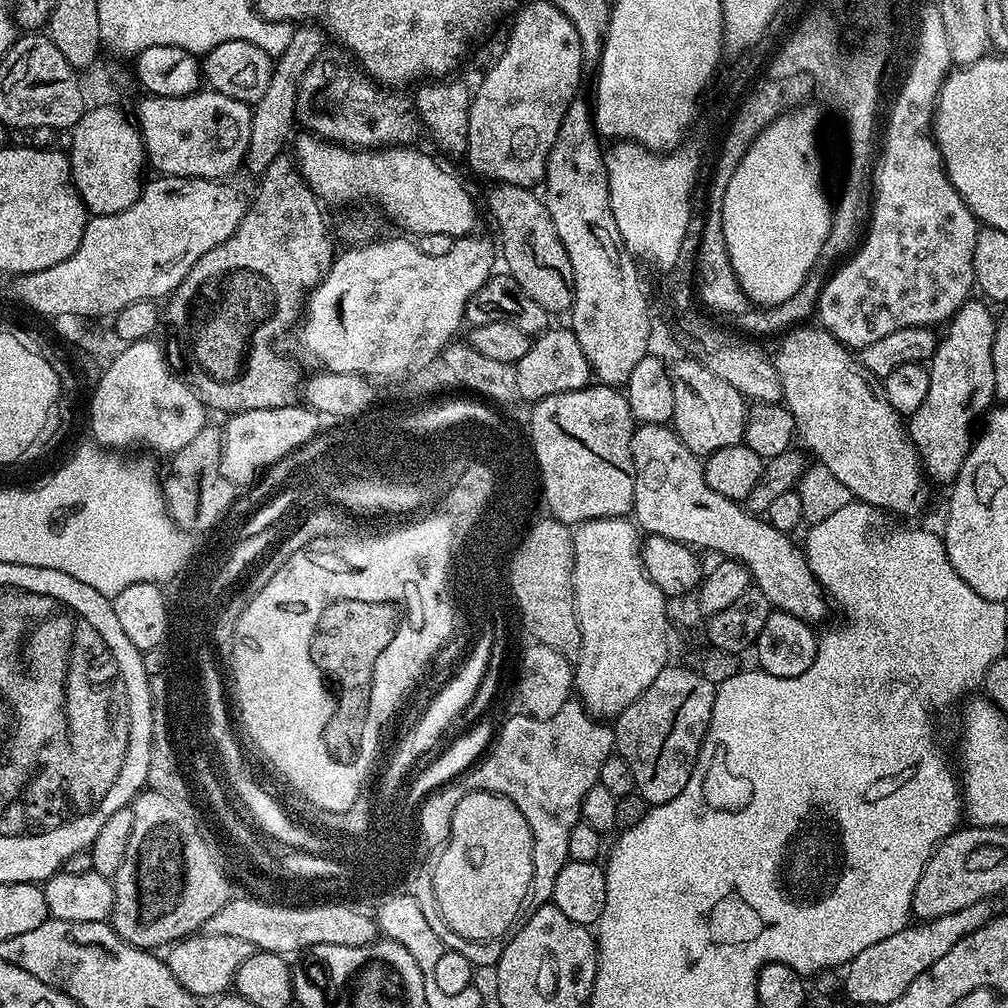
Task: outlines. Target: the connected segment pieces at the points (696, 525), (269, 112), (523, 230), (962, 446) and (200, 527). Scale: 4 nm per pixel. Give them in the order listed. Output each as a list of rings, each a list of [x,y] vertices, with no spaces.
[[[640,424],[632,434],[632,461],[636,467],[632,512],[635,523],[645,533],[677,540],[696,550],[709,548],[712,552],[721,552],[721,557],[739,560],[747,566],[754,587],[767,598],[773,609],[789,612],[809,622],[817,622],[827,614],[828,604],[830,608],[829,597],[821,588],[818,578],[814,578],[803,547],[797,541],[795,544],[789,533],[776,529],[767,519],[748,511],[743,503],[726,498],[711,488],[704,477],[701,457],[690,451],[671,427]]]
[[[304,22],[293,27],[290,43],[286,50],[282,50],[280,56],[275,57],[270,86],[266,86],[266,94],[258,98],[258,102],[251,105],[252,121],[250,122],[250,134],[254,137],[254,143],[248,149],[246,168],[256,174],[262,174],[285,151],[284,143],[291,141],[294,136],[292,127],[297,127],[296,95],[298,94],[298,77],[306,74],[310,62],[320,56],[326,47],[326,33],[315,22]]]
[[[496,184],[493,187],[493,192],[488,196],[488,208],[496,215],[496,224],[500,227],[500,240],[504,243],[504,252],[502,248],[502,264],[506,267],[507,275],[514,278],[514,282],[518,282],[518,286],[522,286],[522,290],[526,290],[526,294],[530,294],[530,298],[534,298],[534,302],[538,302],[538,306],[545,308],[549,314],[556,314],[556,312],[567,313],[572,306],[572,283],[574,282],[574,274],[570,266],[570,258],[566,254],[566,246],[562,246],[562,242],[558,238],[558,230],[554,230],[554,218],[550,218],[550,210],[547,203],[539,195],[535,196],[535,191],[532,188],[523,188],[522,186],[514,186],[513,184]]]
[[[969,299],[947,325],[948,333],[939,337],[936,352],[932,355],[928,373],[930,374],[930,391],[926,394],[926,402],[918,406],[916,412],[911,413],[906,427],[909,436],[916,444],[916,450],[920,454],[922,467],[929,477],[932,476],[938,483],[947,485],[956,479],[960,467],[966,462],[968,452],[972,449],[974,428],[972,423],[976,416],[983,417],[993,407],[996,396],[996,357],[994,345],[996,342],[997,317],[987,308],[987,303],[979,299]]]
[[[206,426],[182,446],[171,457],[172,465],[168,473],[162,476],[164,501],[170,518],[185,534],[202,532],[208,534],[216,528],[215,524],[228,512],[228,507],[236,500],[237,485],[229,482],[220,470],[220,449],[222,432],[219,427]]]

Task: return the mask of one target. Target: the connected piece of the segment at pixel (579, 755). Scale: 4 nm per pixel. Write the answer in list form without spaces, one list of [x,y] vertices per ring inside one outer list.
[[[576,698],[567,700],[558,714],[550,718],[539,720],[527,714],[519,715],[510,717],[498,728],[490,751],[476,764],[480,772],[472,768],[476,773],[476,776],[472,776],[472,784],[484,784],[484,792],[489,792],[491,788],[504,788],[506,799],[522,812],[530,826],[530,834],[533,835],[533,878],[530,880],[526,904],[529,909],[534,909],[552,899],[558,870],[562,870],[562,866],[569,861],[570,830],[574,830],[580,820],[582,798],[586,796],[586,790],[600,783],[602,762],[613,755],[616,733],[609,725],[608,728],[604,725],[607,723],[598,722],[597,717]]]

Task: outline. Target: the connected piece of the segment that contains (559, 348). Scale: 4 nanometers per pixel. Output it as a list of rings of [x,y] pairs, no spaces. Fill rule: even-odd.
[[[552,326],[539,333],[531,341],[528,352],[522,354],[522,358],[514,367],[519,399],[528,400],[527,402],[535,402],[554,394],[586,388],[594,380],[590,362],[586,354],[582,354],[582,346],[572,333],[571,327],[568,326],[564,328]]]

